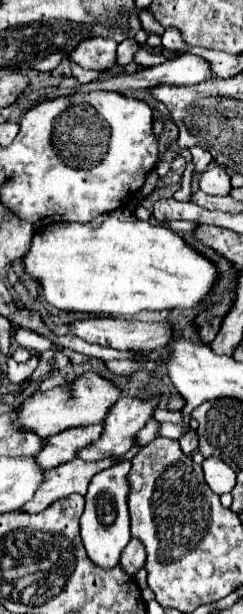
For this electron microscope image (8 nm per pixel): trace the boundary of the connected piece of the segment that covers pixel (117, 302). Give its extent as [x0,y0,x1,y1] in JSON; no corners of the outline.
[25,214,219,316]

